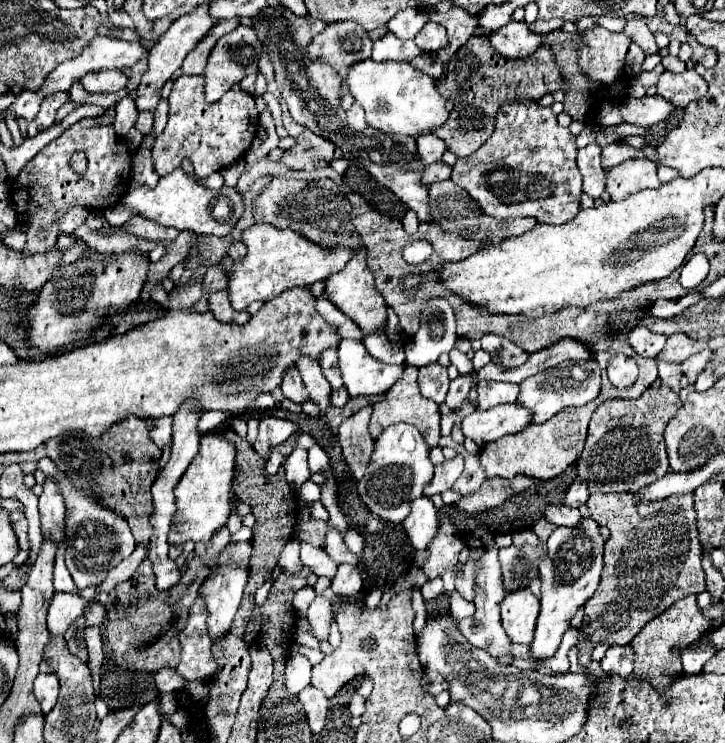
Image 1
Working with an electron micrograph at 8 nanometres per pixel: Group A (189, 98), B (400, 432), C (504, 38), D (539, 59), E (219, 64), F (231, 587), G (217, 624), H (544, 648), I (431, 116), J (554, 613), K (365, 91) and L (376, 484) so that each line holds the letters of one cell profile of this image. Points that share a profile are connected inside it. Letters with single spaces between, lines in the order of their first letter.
A
B L
C
D
E
F G
H J
I K

